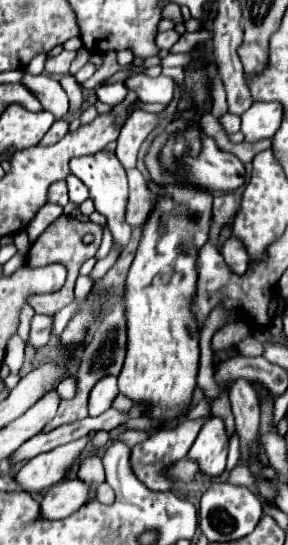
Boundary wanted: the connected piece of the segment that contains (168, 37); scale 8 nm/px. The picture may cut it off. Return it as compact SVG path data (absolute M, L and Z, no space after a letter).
M167 30L167 32L157 34L155 44L157 44L157 48L161 48L161 50L169 50L177 40L179 40L179 34L177 34L175 30Z

